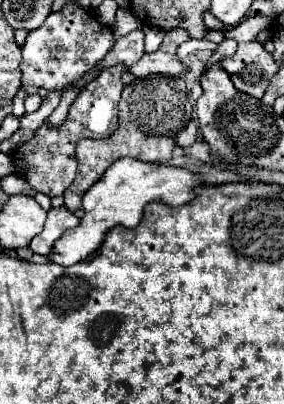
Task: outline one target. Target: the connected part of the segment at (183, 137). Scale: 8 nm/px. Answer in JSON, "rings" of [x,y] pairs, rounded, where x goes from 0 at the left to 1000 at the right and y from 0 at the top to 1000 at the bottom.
{"rings":[[[676,297],[627,337],[620,337],[620,356],[641,361],[641,366],[662,366],[690,351],[697,342],[697,297]]]}

